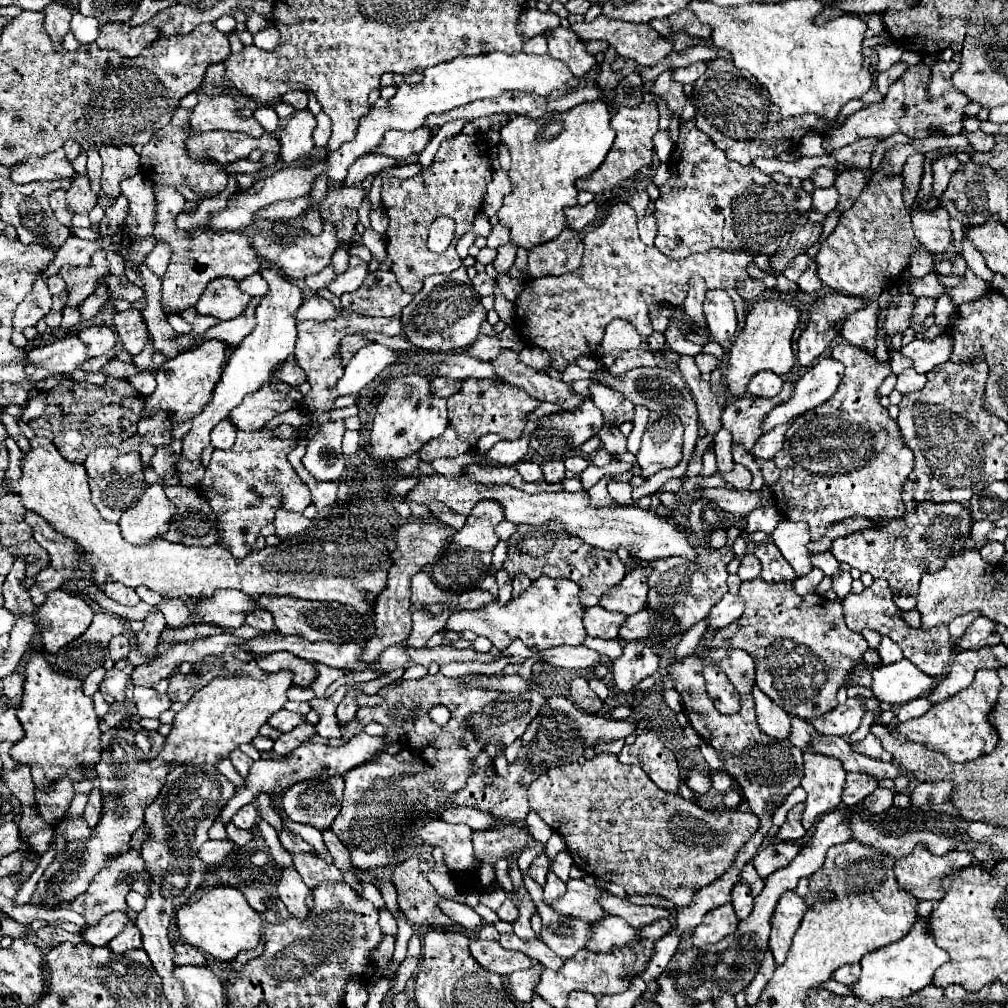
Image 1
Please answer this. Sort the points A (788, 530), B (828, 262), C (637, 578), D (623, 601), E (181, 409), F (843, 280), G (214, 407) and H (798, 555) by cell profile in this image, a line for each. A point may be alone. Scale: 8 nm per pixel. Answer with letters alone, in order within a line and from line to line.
A H
B F
C D
E
G

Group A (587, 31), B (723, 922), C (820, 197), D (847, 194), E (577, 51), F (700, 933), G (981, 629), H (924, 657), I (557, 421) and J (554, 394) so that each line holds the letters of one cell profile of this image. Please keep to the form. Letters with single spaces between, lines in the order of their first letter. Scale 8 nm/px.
A
B F
C
D
E
G
H
I
J

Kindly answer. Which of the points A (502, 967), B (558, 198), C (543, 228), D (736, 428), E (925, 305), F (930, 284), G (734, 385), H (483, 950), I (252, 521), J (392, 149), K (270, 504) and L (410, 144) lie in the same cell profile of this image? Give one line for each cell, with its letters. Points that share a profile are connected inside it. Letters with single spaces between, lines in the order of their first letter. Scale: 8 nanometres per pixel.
A H
B C
D
E
F
G
I K
J L

